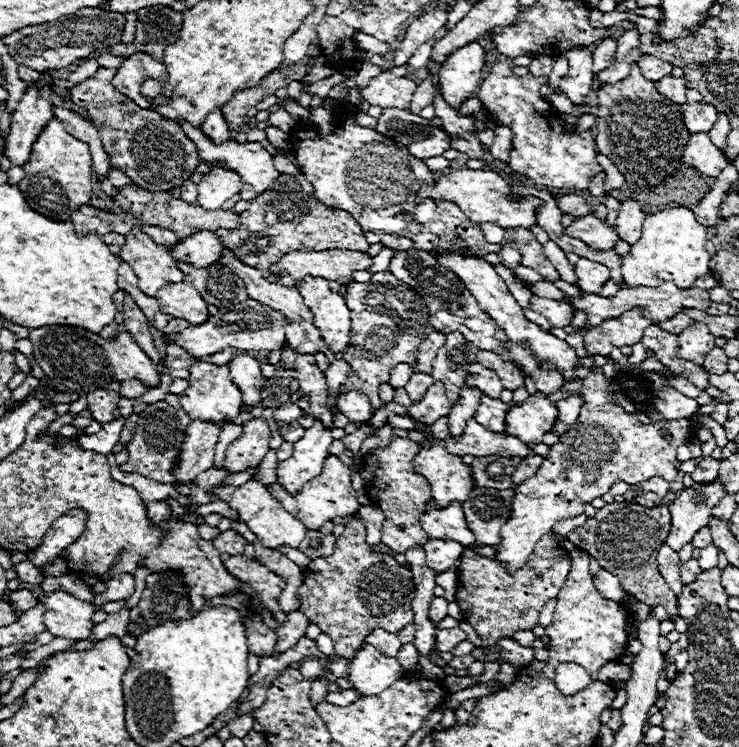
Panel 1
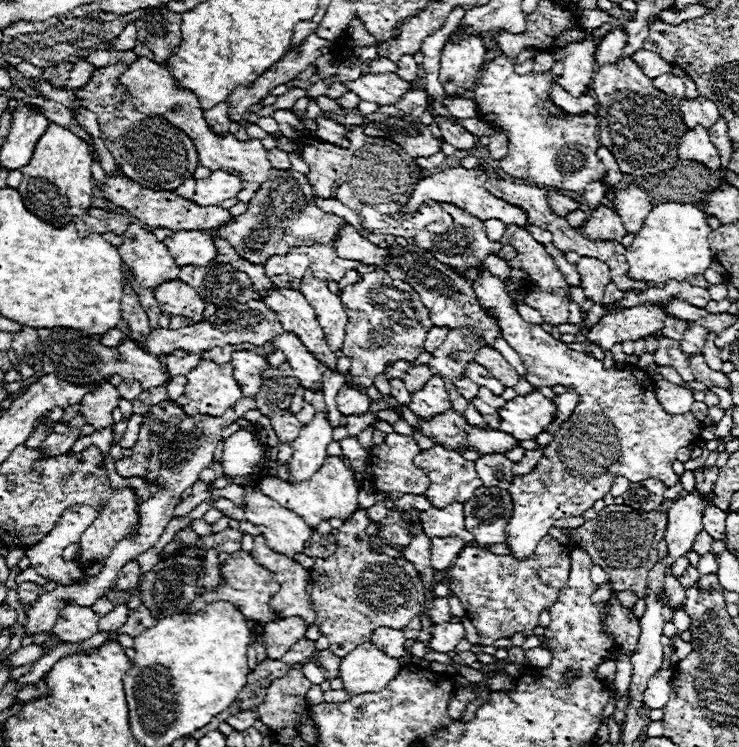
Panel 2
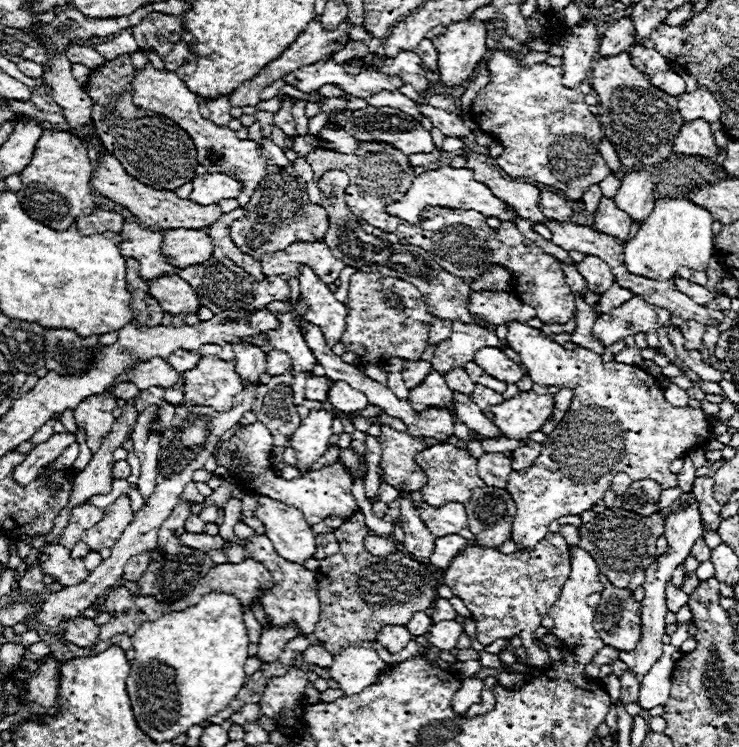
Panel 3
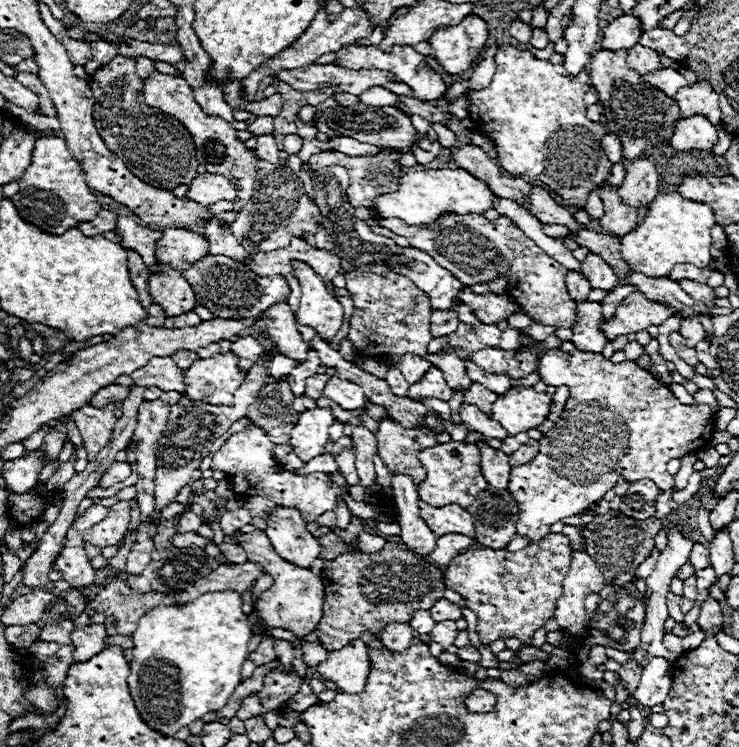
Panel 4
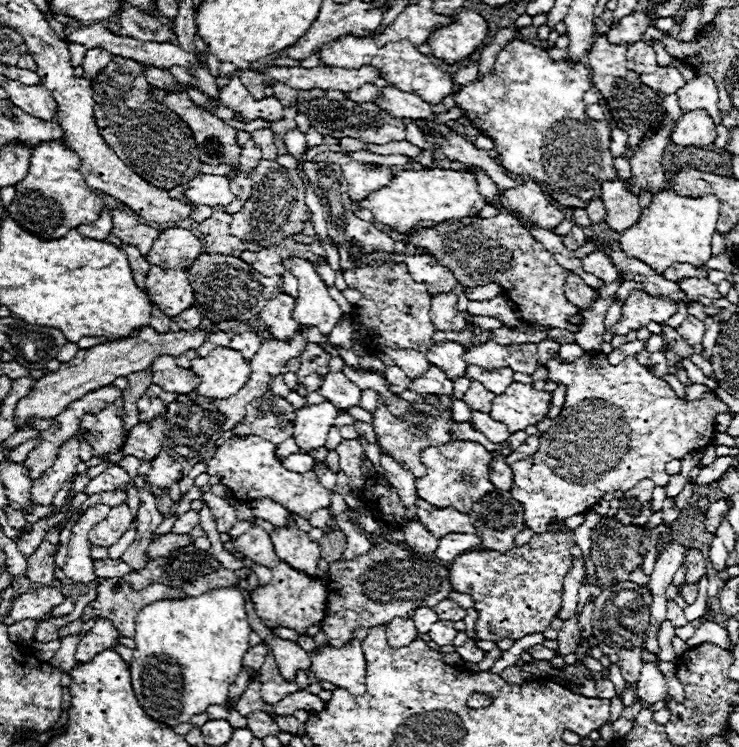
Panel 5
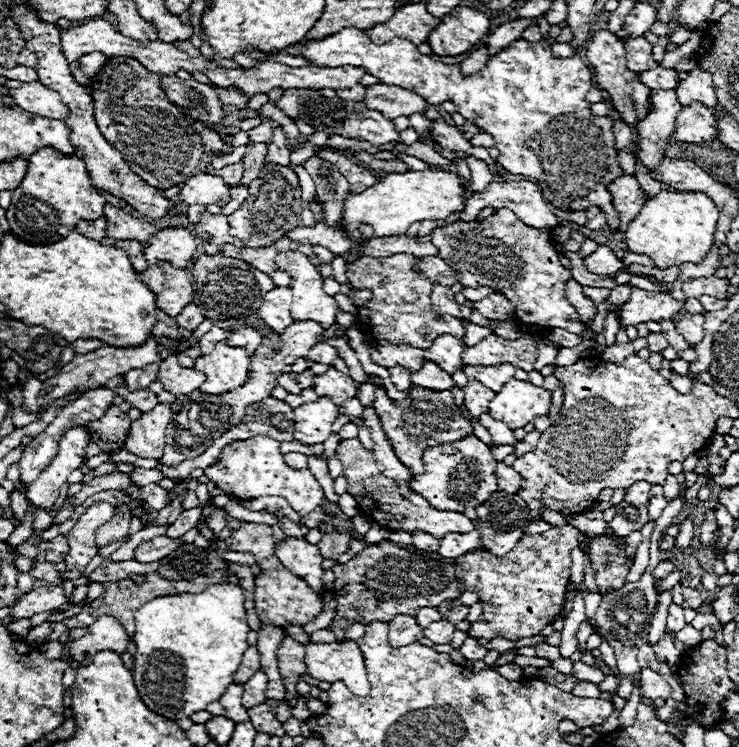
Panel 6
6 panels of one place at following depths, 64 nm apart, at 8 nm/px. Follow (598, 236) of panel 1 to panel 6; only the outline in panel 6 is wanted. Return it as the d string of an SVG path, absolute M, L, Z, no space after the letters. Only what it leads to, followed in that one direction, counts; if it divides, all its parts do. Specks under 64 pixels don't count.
M620 176L612 184L608 184L608 192L612 196L612 206L620 218L620 232L628 228L628 224L640 214L644 206L644 192L636 176Z

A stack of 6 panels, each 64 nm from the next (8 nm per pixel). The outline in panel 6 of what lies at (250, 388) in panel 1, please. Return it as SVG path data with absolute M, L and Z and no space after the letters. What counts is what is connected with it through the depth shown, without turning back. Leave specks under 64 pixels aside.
M240 328L240 330L230 332L228 344L244 348L248 352L248 356L252 356L254 350L260 346L260 340L262 340L262 336L258 334L258 330L254 330L254 328Z

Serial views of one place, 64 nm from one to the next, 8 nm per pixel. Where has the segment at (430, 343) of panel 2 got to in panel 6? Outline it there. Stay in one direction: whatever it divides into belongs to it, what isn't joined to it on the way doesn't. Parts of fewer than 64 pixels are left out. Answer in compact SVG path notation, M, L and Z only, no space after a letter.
M434 284L434 288L432 288L432 312L436 318L448 314L458 320L464 320L460 314L460 306L454 300L454 292L450 288L440 286L440 284Z

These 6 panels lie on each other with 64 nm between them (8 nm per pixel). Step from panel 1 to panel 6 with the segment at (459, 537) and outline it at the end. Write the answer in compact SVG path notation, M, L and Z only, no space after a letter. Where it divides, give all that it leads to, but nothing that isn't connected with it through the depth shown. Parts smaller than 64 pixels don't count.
M358 438L354 440L340 440L338 448L336 448L336 456L340 458L342 466L344 466L344 476L348 480L348 492L356 498L360 512L366 514L372 522L378 522L382 528L386 530L424 530L432 536L436 536L438 540L444 538L450 532L458 532L458 534L466 534L474 530L474 524L468 516L460 514L460 512L452 512L452 510L436 510L432 508L422 496L414 494L412 500L406 500L400 492L398 486L392 478L386 478L378 468L376 462L372 458L372 452L368 452Z

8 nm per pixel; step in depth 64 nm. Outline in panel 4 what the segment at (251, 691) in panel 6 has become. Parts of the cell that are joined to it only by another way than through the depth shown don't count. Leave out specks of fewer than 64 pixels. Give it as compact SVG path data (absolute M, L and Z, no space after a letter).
M248 696L246 700L242 700L240 710L236 712L236 718L244 722L244 720L248 720L252 716L260 716L260 714L262 714L262 704L260 704L258 696Z

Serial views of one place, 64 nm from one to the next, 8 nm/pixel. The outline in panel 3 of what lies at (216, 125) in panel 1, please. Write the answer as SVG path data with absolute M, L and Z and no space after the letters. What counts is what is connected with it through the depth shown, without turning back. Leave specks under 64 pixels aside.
M222 96L222 98L216 98L216 100L200 100L200 114L208 120L212 120L214 124L218 126L228 126L228 122L232 120L230 116L230 100L228 96Z

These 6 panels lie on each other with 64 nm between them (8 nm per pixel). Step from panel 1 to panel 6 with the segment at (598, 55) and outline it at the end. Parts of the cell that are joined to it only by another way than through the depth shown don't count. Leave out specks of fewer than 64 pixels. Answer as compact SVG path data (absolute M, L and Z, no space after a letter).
M636 4L636 8L630 12L630 16L624 20L624 26L620 32L616 32L618 40L636 38L650 30L650 26L656 22L656 6L652 4Z

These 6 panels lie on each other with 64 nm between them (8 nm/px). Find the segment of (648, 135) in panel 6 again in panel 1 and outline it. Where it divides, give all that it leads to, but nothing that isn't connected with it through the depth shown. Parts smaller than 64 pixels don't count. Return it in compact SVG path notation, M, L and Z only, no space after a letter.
M632 200L622 202L620 204L620 214L618 214L618 220L616 220L618 238L628 242L630 246L636 244L636 240L640 240L642 222L644 222L644 212L640 210L640 206Z

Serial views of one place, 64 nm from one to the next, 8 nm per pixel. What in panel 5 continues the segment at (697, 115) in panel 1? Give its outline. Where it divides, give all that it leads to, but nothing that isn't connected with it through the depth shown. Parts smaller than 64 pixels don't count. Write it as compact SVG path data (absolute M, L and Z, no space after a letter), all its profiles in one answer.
M696 76L694 80L686 82L684 88L680 88L676 94L682 112L692 112L700 108L706 110L716 124L722 122L722 114L718 110L718 90L710 76Z

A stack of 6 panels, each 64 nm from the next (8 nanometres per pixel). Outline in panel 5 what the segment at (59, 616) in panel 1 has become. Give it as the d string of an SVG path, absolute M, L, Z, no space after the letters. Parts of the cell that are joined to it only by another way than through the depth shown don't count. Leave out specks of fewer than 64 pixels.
M100 618L92 626L92 630L80 638L75 654L76 660L90 662L98 652L116 646L116 638L118 638L118 632L114 630L114 626L106 618Z

